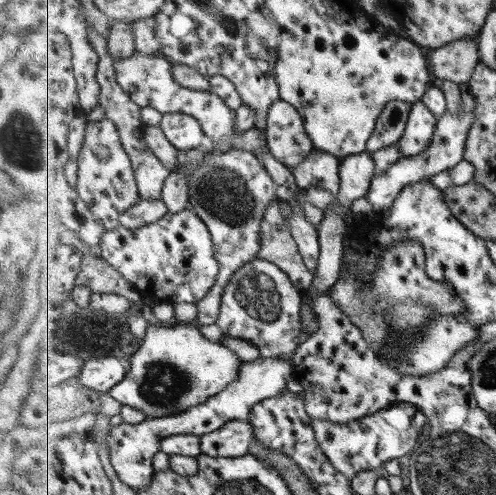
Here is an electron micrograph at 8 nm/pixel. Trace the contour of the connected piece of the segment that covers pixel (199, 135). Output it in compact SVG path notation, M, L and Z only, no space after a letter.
M183 113L164 114L160 127L181 152L199 148L206 144L207 136L203 132L201 123L191 115Z

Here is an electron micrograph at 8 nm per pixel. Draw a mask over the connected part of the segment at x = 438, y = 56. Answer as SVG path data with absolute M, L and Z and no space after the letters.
M465 38L432 50L428 63L436 78L435 83L439 80L451 80L461 85L471 82L480 60L480 47L477 40Z

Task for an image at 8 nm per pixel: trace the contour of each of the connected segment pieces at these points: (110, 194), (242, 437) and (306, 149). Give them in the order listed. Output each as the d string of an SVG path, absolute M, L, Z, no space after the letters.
M107 117L87 123L78 161L78 176L79 186L76 187L76 191L107 231L119 228L119 216L142 199L132 160L121 142L117 125Z
M232 420L227 422L221 429L205 434L201 437L201 447L205 455L214 457L242 457L249 453L249 448L255 439L254 428L248 421Z
M279 99L268 110L266 132L269 151L289 168L300 165L315 149L307 134L303 115L291 104Z

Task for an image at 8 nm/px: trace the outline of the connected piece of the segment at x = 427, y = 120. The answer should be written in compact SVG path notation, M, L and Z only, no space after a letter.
M422 100L412 106L406 131L399 140L401 158L419 156L427 152L427 147L432 146L432 136L436 132L439 117Z

